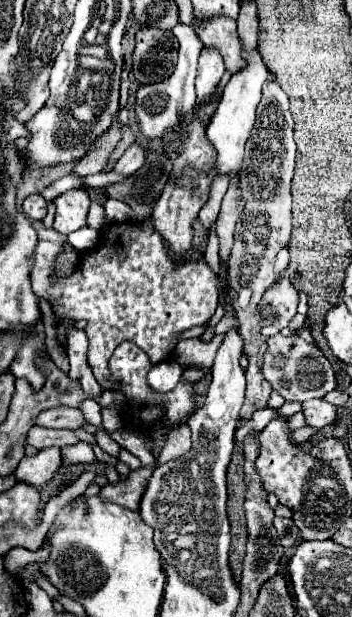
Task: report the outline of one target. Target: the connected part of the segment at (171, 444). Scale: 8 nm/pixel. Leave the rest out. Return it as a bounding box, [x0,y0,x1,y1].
[157,424,191,464]

